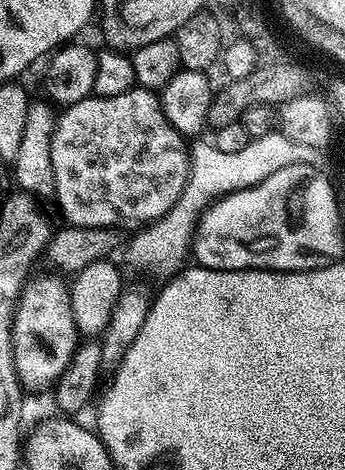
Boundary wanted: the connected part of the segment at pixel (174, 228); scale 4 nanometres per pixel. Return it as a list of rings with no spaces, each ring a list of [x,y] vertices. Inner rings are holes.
[[[279,132],[249,138],[246,148],[239,152],[218,152],[218,148],[214,148],[208,140],[193,142],[196,143],[191,143],[190,146],[188,179],[186,188],[182,188],[182,196],[178,196],[170,212],[137,229],[140,231],[129,242],[127,239],[122,250],[129,268],[145,274],[148,278],[172,278],[179,272],[180,258],[189,257],[190,254],[194,227],[198,221],[196,206],[207,207],[212,199],[230,194],[234,188],[256,186],[266,180],[266,176],[274,176],[278,168],[290,168],[290,164],[306,164],[317,168],[325,165],[325,155],[321,151],[306,148],[306,144],[294,144],[294,140]]]

